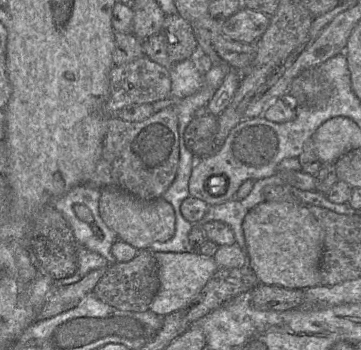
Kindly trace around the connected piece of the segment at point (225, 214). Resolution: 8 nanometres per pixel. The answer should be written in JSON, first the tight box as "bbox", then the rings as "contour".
{"bbox":[200,172,286,253],"contour":[[[279,172],[257,180],[247,197],[242,200],[232,199],[222,204],[208,208],[200,224],[219,221],[227,224],[234,232],[236,243],[247,253],[246,239],[243,231],[243,221],[246,215],[257,205],[265,201],[264,190],[269,185],[286,184]]]}

